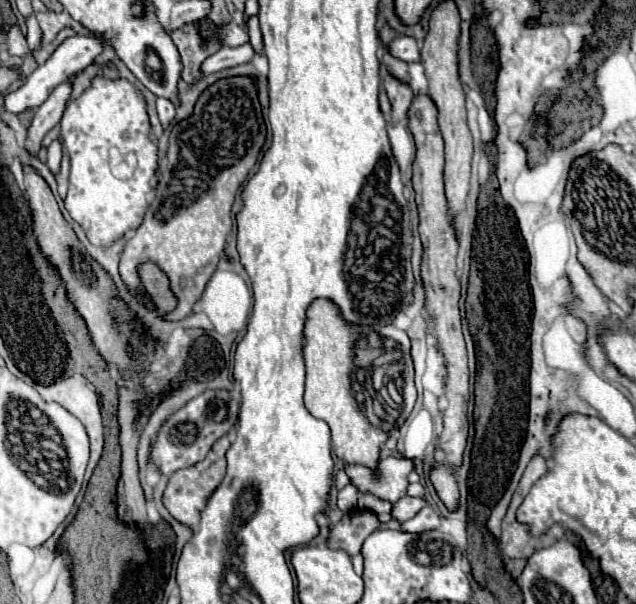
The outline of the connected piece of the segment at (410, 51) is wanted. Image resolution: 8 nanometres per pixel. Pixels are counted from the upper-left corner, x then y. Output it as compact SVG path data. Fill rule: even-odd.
M396 36L390 44L390 52L396 58L402 58L406 62L418 62L420 60L420 48L416 38L412 36Z

